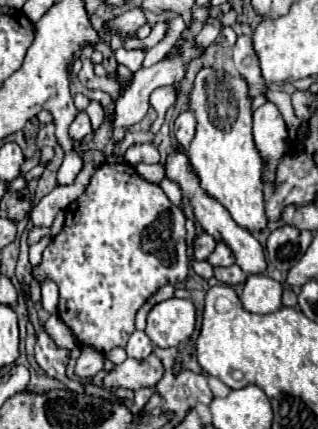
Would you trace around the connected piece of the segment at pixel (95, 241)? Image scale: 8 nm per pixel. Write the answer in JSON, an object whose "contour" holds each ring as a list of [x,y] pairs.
{"contour":[[[118,162],[118,164],[102,164],[96,168],[96,172],[92,174],[84,194],[80,198],[74,200],[74,204],[70,204],[66,208],[66,222],[64,222],[64,228],[62,232],[50,242],[50,246],[42,252],[42,262],[38,266],[32,268],[32,274],[38,282],[44,282],[46,278],[54,280],[60,288],[60,300],[58,300],[58,316],[60,320],[72,330],[72,334],[76,336],[76,342],[80,346],[90,346],[94,350],[98,350],[100,354],[106,354],[110,352],[112,348],[116,346],[124,346],[128,336],[134,332],[134,316],[136,316],[136,310],[164,284],[172,284],[176,286],[178,282],[184,282],[186,276],[188,276],[188,268],[190,268],[190,262],[188,262],[188,244],[186,244],[186,228],[184,228],[184,212],[174,206],[168,196],[164,194],[164,190],[158,186],[158,184],[152,184],[152,182],[146,182],[134,166],[130,166],[128,162]]]}

